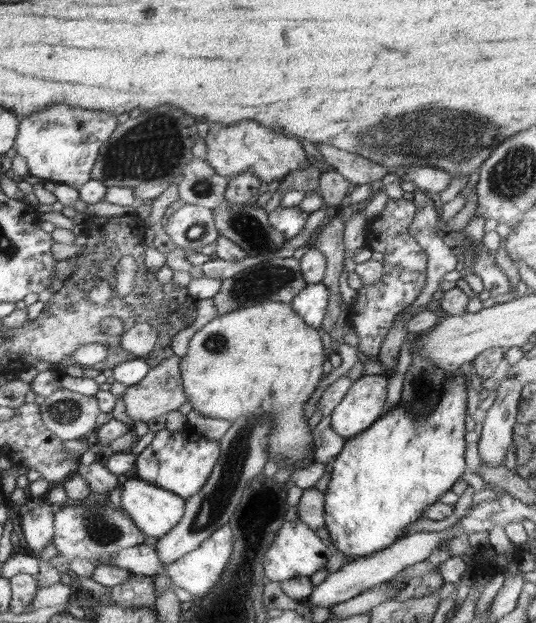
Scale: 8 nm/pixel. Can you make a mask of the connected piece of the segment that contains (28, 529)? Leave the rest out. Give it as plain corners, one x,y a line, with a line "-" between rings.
51,503
35,506
20,519
25,541
36,557
53,539
55,510

